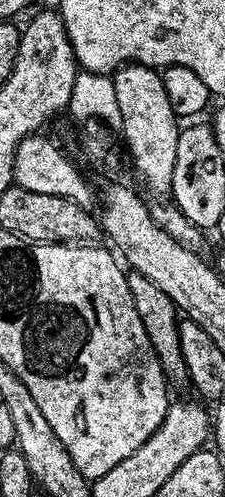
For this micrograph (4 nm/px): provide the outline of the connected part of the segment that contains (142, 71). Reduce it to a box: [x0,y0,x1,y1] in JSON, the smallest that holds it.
[112,64,180,193]

